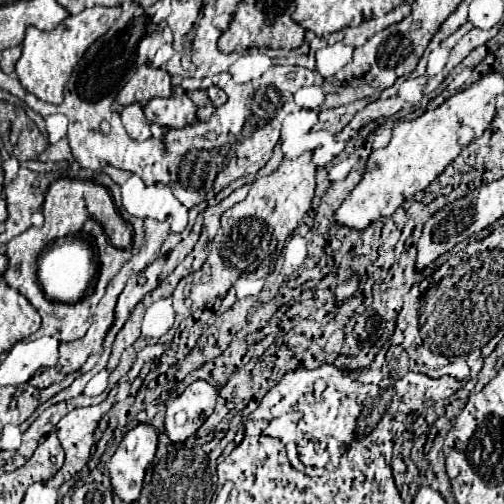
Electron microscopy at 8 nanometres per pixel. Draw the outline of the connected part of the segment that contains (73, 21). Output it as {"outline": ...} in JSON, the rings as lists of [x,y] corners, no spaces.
{"outline":[[[91,7],[79,15],[69,15],[57,29],[49,33],[37,27],[27,27],[27,35],[21,43],[23,55],[15,67],[21,85],[29,93],[37,95],[41,101],[59,105],[63,101],[63,89],[71,77],[73,67],[79,63],[89,45],[109,31],[107,11],[109,11],[107,7]]]}

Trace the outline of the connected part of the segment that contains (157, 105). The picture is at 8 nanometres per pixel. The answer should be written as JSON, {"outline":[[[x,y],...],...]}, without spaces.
{"outline":[[[183,91],[181,93],[173,93],[167,99],[163,99],[163,97],[151,99],[143,107],[143,111],[145,111],[145,117],[151,123],[157,123],[161,127],[181,129],[181,127],[187,127],[191,123],[197,123],[195,105],[187,97],[187,93],[183,93]]]}

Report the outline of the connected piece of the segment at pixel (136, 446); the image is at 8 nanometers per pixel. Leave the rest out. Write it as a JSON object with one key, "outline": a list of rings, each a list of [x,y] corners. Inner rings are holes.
{"outline":[[[141,423],[131,429],[115,455],[109,461],[109,475],[115,495],[125,501],[133,503],[139,499],[145,471],[153,461],[157,451],[157,431],[149,423]]]}

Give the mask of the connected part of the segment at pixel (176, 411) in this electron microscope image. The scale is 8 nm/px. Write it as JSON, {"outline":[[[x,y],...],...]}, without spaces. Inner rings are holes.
{"outline":[[[207,381],[191,383],[177,399],[167,405],[165,433],[169,441],[179,443],[195,435],[203,421],[213,413],[217,389]]]}

